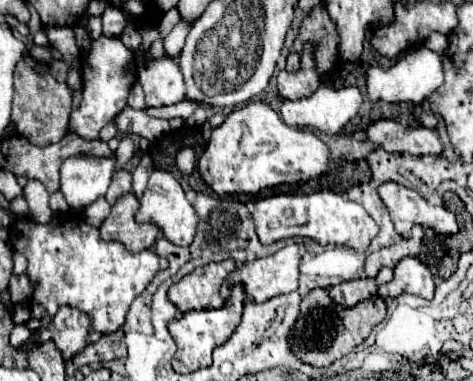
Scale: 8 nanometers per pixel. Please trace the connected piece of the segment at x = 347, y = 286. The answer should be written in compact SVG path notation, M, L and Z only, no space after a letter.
M385 267L379 271L379 275L375 279L351 279L345 283L339 283L335 287L331 287L329 295L333 301L337 301L343 307L355 307L357 303L373 297L379 289L379 285L387 283L393 279L393 269Z

